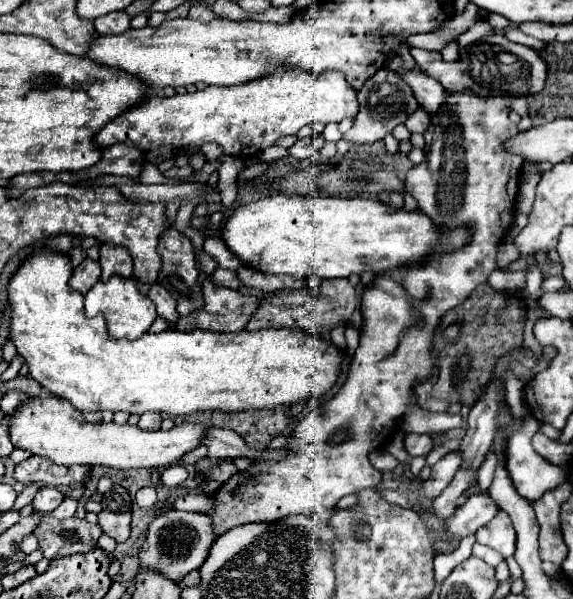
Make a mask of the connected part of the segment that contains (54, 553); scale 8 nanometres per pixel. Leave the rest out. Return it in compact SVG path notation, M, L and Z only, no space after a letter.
M44 515L38 527L34 529L34 537L38 539L40 551L44 559L68 557L74 553L88 553L96 547L102 529L84 519L54 519Z

